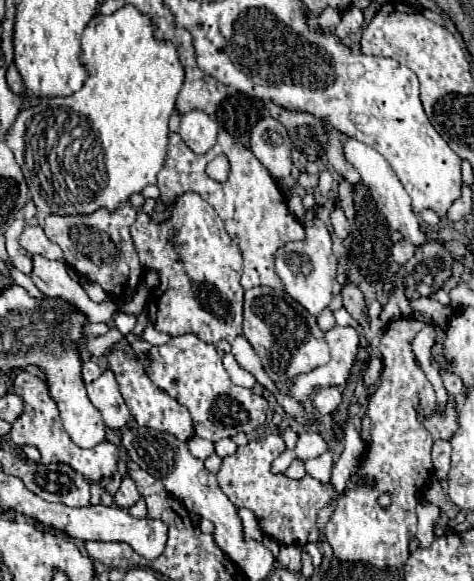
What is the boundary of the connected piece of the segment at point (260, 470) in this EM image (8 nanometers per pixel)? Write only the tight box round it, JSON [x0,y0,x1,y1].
[218,435,334,559]

